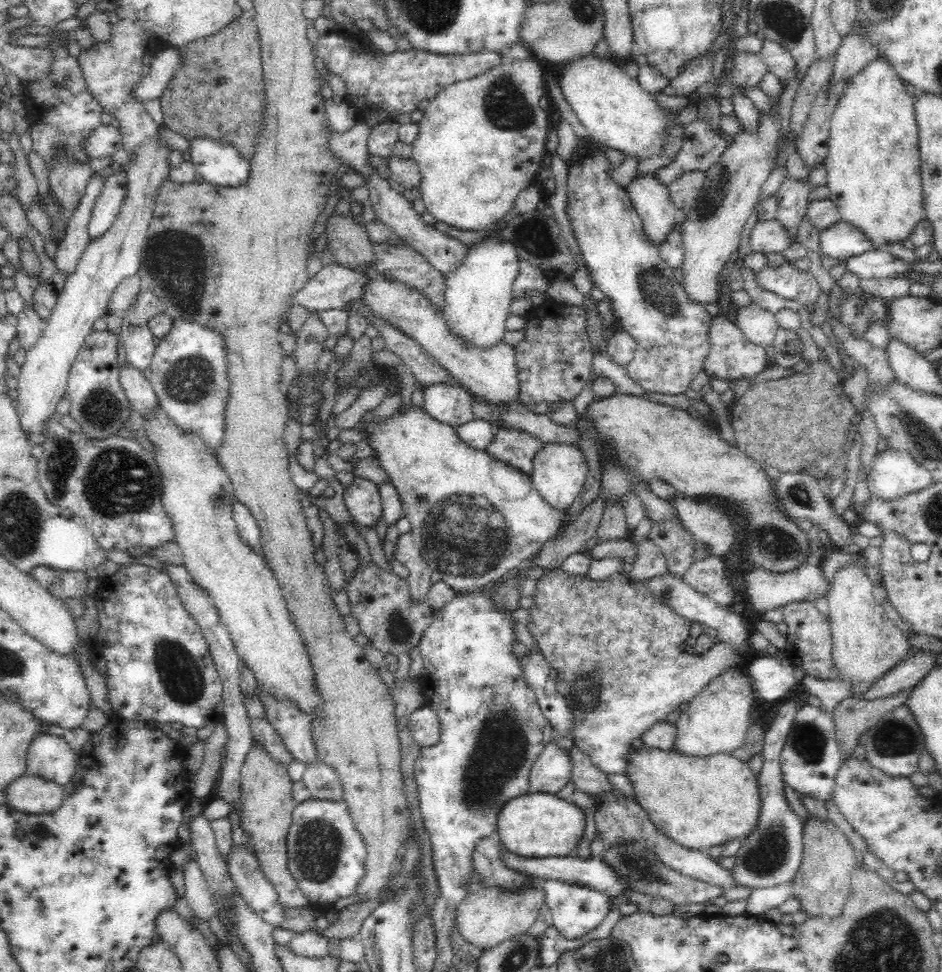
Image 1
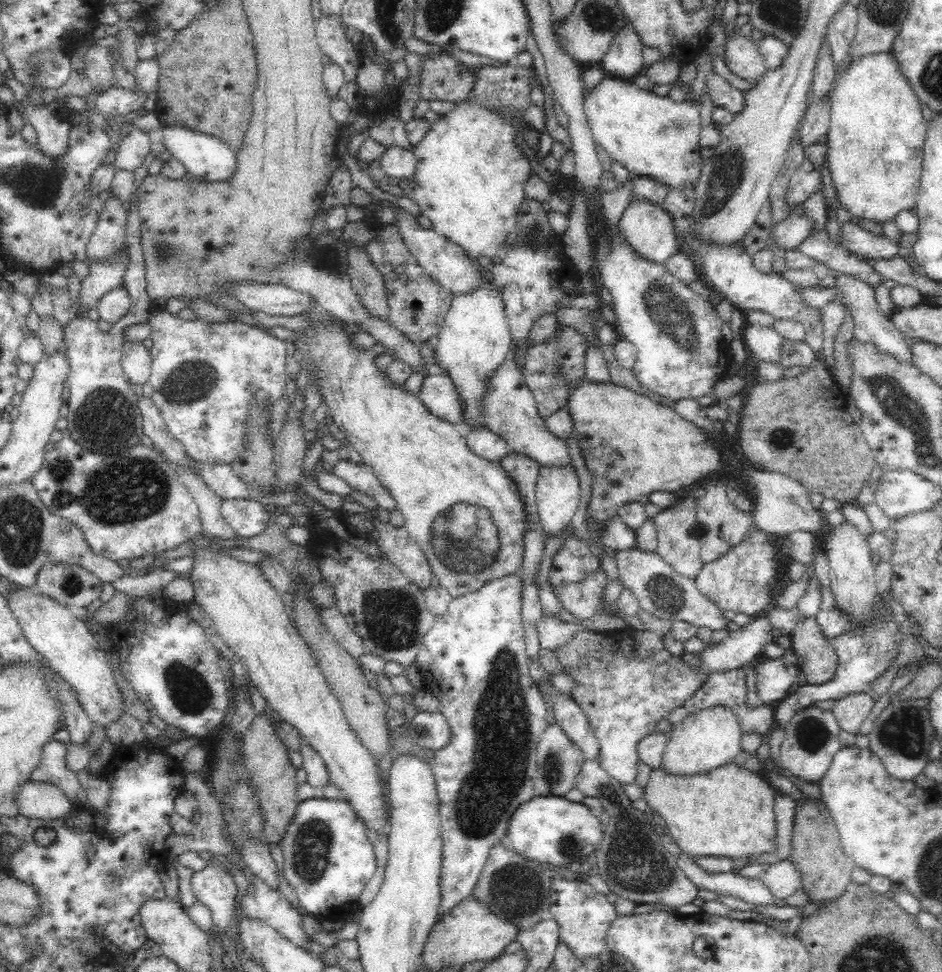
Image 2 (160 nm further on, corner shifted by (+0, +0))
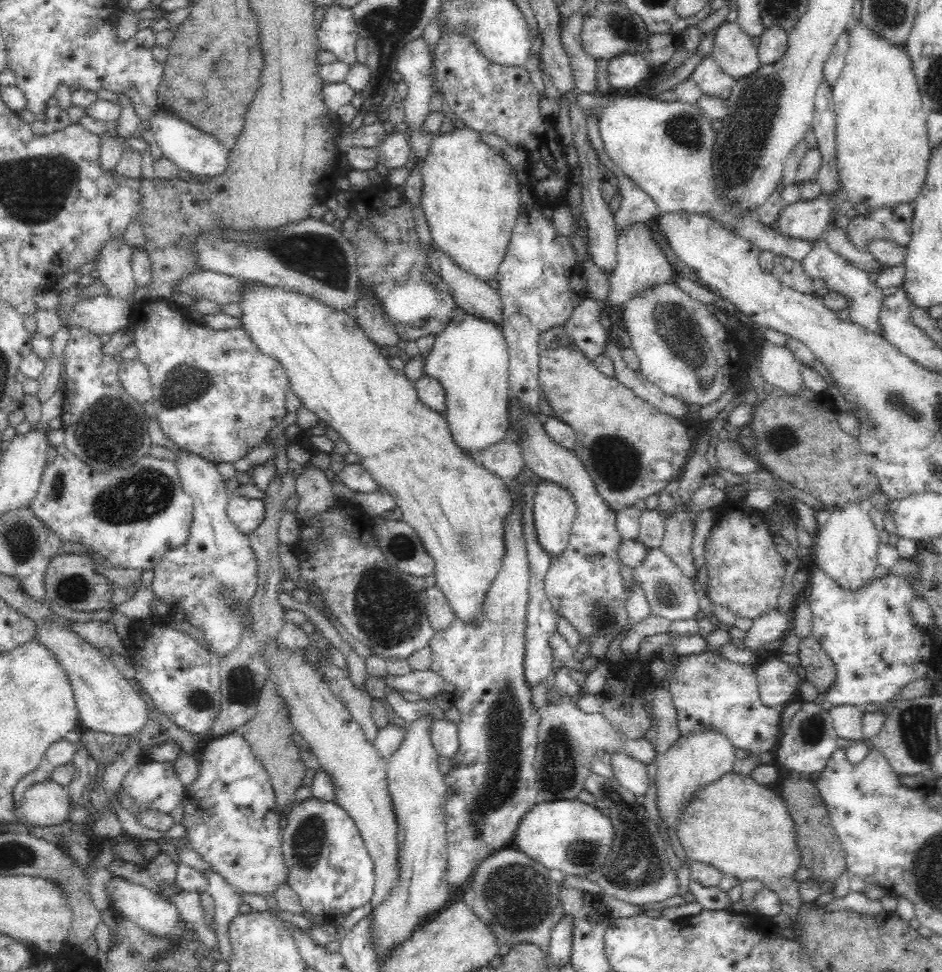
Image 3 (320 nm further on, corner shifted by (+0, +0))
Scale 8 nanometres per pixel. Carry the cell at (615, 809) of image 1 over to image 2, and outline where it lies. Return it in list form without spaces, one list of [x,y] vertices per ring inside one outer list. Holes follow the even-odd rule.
[[[682,853],[677,858],[677,863],[690,881],[699,889],[729,894],[758,907],[776,905],[778,899],[760,878],[752,879],[740,874],[734,875],[732,871],[708,873],[694,860],[695,857]]]

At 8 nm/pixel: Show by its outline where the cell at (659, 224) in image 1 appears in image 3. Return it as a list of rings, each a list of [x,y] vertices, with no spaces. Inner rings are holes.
[[[639,222],[627,226],[618,233],[617,240],[617,265],[611,272],[609,279],[609,293],[605,301],[605,309],[618,308],[623,310],[627,302],[646,289],[654,285],[672,282],[676,268],[668,262],[662,254],[656,242],[652,239],[652,232],[646,227],[646,223]]]

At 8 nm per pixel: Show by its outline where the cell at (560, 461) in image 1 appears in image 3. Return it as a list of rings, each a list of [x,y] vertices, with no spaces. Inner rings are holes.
[[[538,482],[533,501],[534,534],[550,558],[566,550],[576,516],[577,507],[568,490],[554,482]]]

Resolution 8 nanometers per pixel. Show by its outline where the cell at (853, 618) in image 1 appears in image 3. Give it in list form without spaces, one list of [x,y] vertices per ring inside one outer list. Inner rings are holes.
[[[848,503],[834,506],[825,525],[818,528],[812,548],[812,567],[820,568],[844,589],[856,591],[873,580],[877,550],[881,544],[879,532],[865,504]]]

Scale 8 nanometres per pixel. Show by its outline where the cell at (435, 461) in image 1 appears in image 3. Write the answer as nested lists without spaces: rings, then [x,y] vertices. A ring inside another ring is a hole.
[[[249,279],[242,280],[238,306],[242,310],[239,317],[241,322],[240,327],[252,337],[254,345],[256,345],[256,348],[261,353],[274,358],[274,360],[278,361],[278,364],[282,365],[282,368],[286,371],[286,376],[289,378],[290,390],[298,397],[300,404],[310,412],[316,414],[319,420],[322,420],[327,427],[330,426],[332,430],[339,432],[341,440],[345,441],[349,445],[350,451],[360,459],[358,460],[359,464],[374,478],[379,487],[383,488],[384,492],[392,494],[394,501],[402,509],[404,522],[414,528],[417,535],[422,539],[428,554],[435,560],[434,575],[437,579],[436,586],[446,595],[455,619],[470,623],[474,627],[478,626],[483,617],[483,604],[488,590],[494,584],[498,572],[502,568],[502,556],[504,556],[502,530],[504,530],[505,519],[513,506],[512,496],[507,488],[508,483],[496,478],[494,474],[491,474],[484,466],[481,466],[477,459],[474,457],[471,458],[468,454],[463,454],[458,449],[458,446],[455,446],[452,433],[443,415],[431,408],[427,408],[420,402],[414,384],[408,380],[408,377],[403,372],[395,371],[388,364],[387,354],[370,341],[366,333],[359,327],[352,311],[343,311],[336,307],[332,308],[307,294],[268,286],[263,282],[254,282]]]

